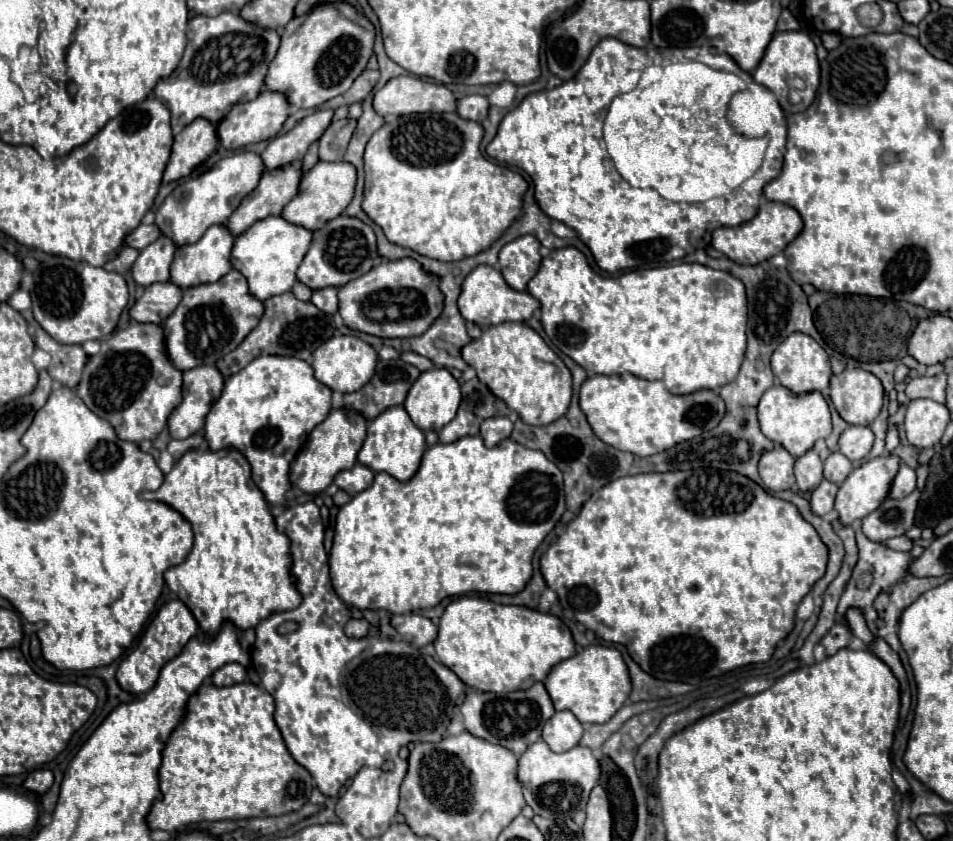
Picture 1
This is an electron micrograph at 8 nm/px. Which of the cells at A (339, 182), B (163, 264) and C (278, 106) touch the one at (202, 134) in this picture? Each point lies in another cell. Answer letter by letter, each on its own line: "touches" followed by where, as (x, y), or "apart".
A: apart
B: apart
C: touches (217, 136)

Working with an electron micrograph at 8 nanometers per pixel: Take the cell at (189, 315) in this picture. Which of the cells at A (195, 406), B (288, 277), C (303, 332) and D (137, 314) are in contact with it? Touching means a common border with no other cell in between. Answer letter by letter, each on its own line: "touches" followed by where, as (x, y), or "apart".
A: touches (198, 366)
B: touches (247, 285)
C: touches (245, 335)
D: touches (174, 308)

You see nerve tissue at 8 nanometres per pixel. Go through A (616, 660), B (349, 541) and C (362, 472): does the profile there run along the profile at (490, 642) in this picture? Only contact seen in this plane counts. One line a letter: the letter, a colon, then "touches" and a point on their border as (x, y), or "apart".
A: touches (559, 662)
B: touches (467, 593)
C: apart

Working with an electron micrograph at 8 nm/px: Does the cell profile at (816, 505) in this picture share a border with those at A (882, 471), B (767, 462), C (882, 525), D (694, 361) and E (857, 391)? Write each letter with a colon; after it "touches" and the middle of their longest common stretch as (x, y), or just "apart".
A: touches (834, 498)
B: apart
C: apart
D: apart
E: apart

